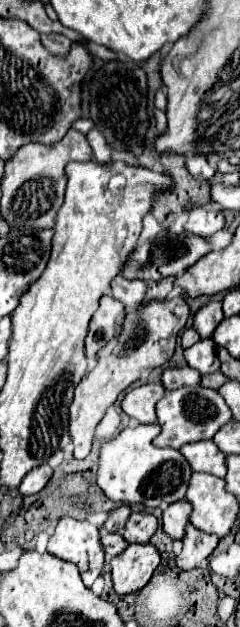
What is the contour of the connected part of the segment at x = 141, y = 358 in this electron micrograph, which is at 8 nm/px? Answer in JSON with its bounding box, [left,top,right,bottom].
[68,297,190,459]

